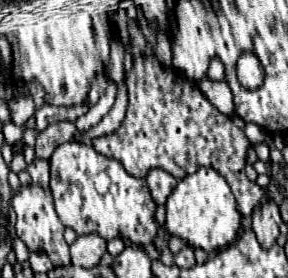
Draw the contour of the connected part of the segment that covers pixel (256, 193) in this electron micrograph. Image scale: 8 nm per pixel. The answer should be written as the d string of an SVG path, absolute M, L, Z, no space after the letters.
M134 57L134 67L126 73L126 89L126 119L114 135L94 139L92 147L102 155L120 161L134 177L146 177L150 169L160 167L176 179L182 179L198 167L212 165L226 179L236 195L238 211L244 219L248 219L256 203L264 197L264 189L246 177L246 153L252 143L244 131L228 115L220 115L220 111L204 99L198 83L190 81L174 67L160 65L156 57Z

